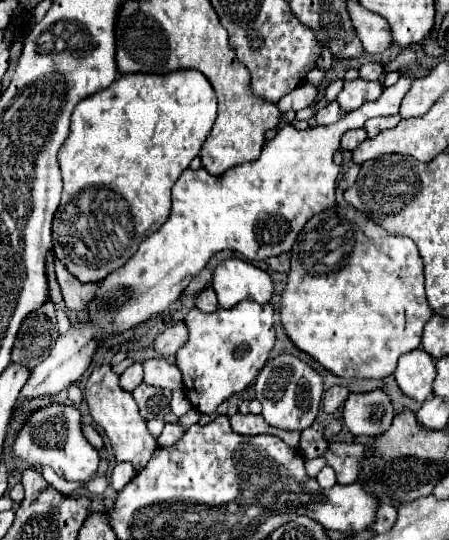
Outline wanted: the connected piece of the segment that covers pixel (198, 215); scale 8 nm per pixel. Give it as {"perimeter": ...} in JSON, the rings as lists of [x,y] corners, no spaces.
{"perimeter":[[[401,75],[393,87],[383,89],[377,101],[345,113],[335,125],[307,127],[303,131],[293,125],[283,125],[273,139],[265,141],[259,159],[233,167],[223,175],[215,177],[207,169],[187,169],[173,185],[169,219],[139,245],[137,253],[121,269],[99,283],[97,297],[89,303],[87,315],[93,325],[69,329],[59,335],[49,357],[31,371],[19,401],[37,395],[55,395],[77,381],[97,349],[99,331],[121,333],[163,313],[183,295],[193,277],[205,269],[215,253],[229,249],[245,255],[249,261],[265,261],[291,251],[303,225],[315,213],[335,205],[339,167],[333,163],[333,155],[339,151],[341,135],[349,129],[363,127],[371,117],[397,115],[401,99],[413,81],[415,77]]]}

